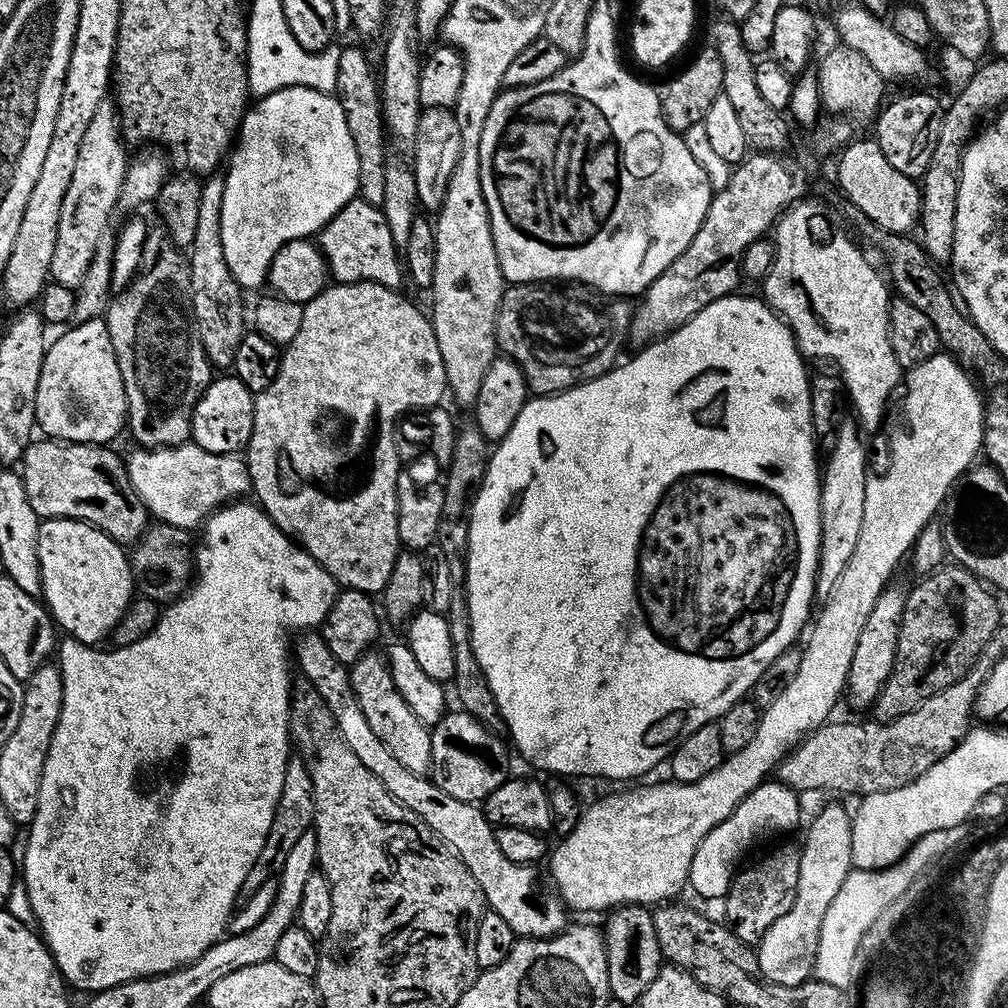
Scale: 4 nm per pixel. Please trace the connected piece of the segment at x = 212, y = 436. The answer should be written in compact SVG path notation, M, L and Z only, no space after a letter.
M235 374L217 375L192 408L191 443L219 456L239 453L252 437L255 405L254 393Z

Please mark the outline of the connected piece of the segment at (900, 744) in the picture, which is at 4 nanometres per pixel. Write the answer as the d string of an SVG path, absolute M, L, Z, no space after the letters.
M984 662L977 663L972 671L968 672L958 682L946 686L938 694L926 698L914 710L899 716L897 720L887 722L871 722L872 724L832 724L825 722L805 736L778 765L779 783L788 785L789 788L796 789L797 793L812 792L815 788L833 788L836 792L885 792L906 786L914 782L930 766L943 758L950 750L954 750L956 745L968 735L973 727L974 713L976 712L976 696L980 692L984 679L987 678L990 668Z

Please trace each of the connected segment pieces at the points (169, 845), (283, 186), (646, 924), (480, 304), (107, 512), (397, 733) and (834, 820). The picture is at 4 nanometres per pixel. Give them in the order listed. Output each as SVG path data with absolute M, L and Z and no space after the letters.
M232 502L219 510L213 511L211 515L203 521L204 545L194 552L194 576L190 587L179 598L173 599L168 609L159 613L156 627L143 636L138 642L127 644L124 648L113 647L112 652L99 652L101 649L96 646L81 644L79 640L64 638L58 644L58 667L62 678L62 714L58 718L58 726L54 730L54 738L50 742L50 750L46 754L46 762L42 770L42 786L38 790L38 806L32 819L28 832L28 845L24 848L24 860L22 856L22 879L26 890L30 894L30 904L36 915L39 935L45 944L48 945L49 952L52 953L56 969L73 989L81 988L87 994L95 994L113 988L119 984L125 984L141 976L161 976L163 972L172 972L176 968L182 968L185 964L190 964L197 960L211 944L225 935L228 921L231 920L234 909L238 904L240 887L242 882L246 882L246 874L250 874L250 866L258 858L262 846L266 842L266 834L272 825L272 819L278 806L278 798L282 794L282 778L286 778L286 766L290 759L290 733L288 730L288 713L292 710L292 694L294 691L294 679L288 673L288 660L290 664L290 640L288 644L288 632L303 633L305 630L316 630L323 625L328 617L328 611L336 601L338 585L336 579L332 577L314 557L305 552L299 543L293 542L289 537L277 528L275 522L264 513L263 508L252 504L240 504L244 502Z
M306 86L283 88L259 97L245 111L227 164L220 207L222 254L233 276L244 286L263 285L268 266L282 245L319 233L340 209L357 199L360 191L358 150L354 150L354 138L350 138L344 108L335 95Z
M625 904L607 913L608 921L602 924L606 962L608 963L608 991L611 999L625 1006L639 1005L650 982L658 978L658 970L665 963L658 946L658 930L654 930L654 918L647 907Z
M450 236L450 244L456 247L453 252L444 246L437 247L436 250L435 288L431 293L433 296L430 319L434 338L438 338L438 354L442 354L442 366L446 370L447 391L458 403L472 406L478 398L478 390L482 390L482 381L486 378L490 366L498 359L496 315L501 300L506 296L503 288L506 281L493 249L481 236Z
M36 438L24 450L22 475L26 498L41 518L85 520L121 546L135 545L148 528L150 513L138 498L125 461L98 444L72 444L68 440Z
M370 650L357 664L351 665L350 675L352 689L356 692L358 704L362 706L362 714L366 714L366 722L382 738L382 742L410 770L419 776L428 776L432 770L432 734L429 725L422 723L414 714L414 710L402 698L394 684L392 672L388 668L387 655Z
M840 804L826 805L813 820L801 845L798 890L795 904L781 919L768 927L756 946L757 969L767 983L798 986L811 979L815 971L816 956L823 939L822 920L842 882L852 870L850 840L852 838L851 813Z

